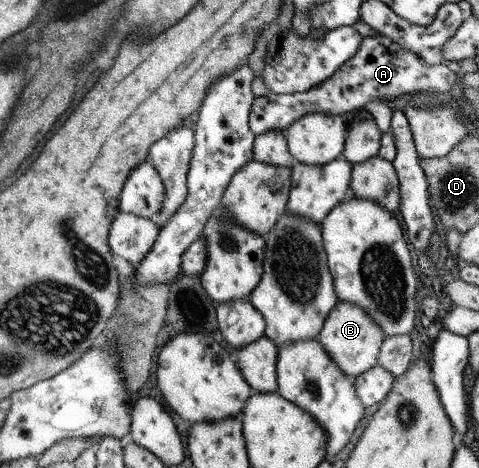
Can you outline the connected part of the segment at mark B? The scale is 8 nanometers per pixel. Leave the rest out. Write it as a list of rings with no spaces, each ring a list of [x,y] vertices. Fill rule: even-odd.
[[[338,302],[328,316],[327,322],[324,323],[318,339],[324,344],[324,348],[328,350],[333,360],[340,365],[340,368],[355,378],[377,364],[386,333],[377,324],[377,320],[373,320],[373,316],[369,316],[359,304]]]

